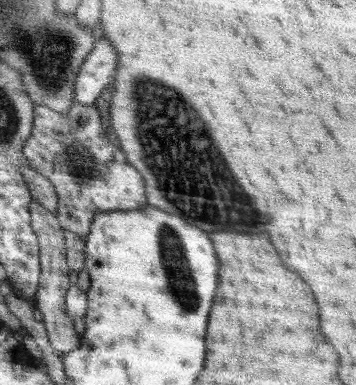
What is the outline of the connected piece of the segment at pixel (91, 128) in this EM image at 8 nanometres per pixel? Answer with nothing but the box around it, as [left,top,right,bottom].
[22,102,147,238]

